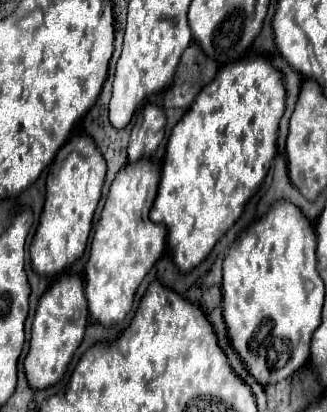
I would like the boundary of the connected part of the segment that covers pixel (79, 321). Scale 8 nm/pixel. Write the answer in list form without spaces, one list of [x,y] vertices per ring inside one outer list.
[[[68,275],[56,281],[42,297],[32,321],[30,349],[24,357],[24,371],[30,389],[46,389],[56,385],[78,349],[88,325],[88,303],[84,295],[84,281],[78,275]]]

